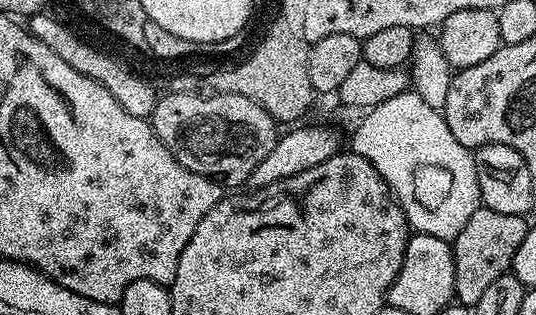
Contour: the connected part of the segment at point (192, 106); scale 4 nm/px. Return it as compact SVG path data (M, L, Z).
M169 92L162 95L153 107L151 123L153 133L163 142L163 146L167 146L167 150L171 150L180 164L187 166L187 170L195 174L203 174L210 180L216 180L229 190L240 189L237 187L248 181L251 170L255 170L255 166L259 166L259 162L263 162L263 158L271 154L271 146L275 146L279 135L278 121L269 116L263 106L251 102L251 98L226 92L218 92L217 96L202 100L197 100L191 94Z

